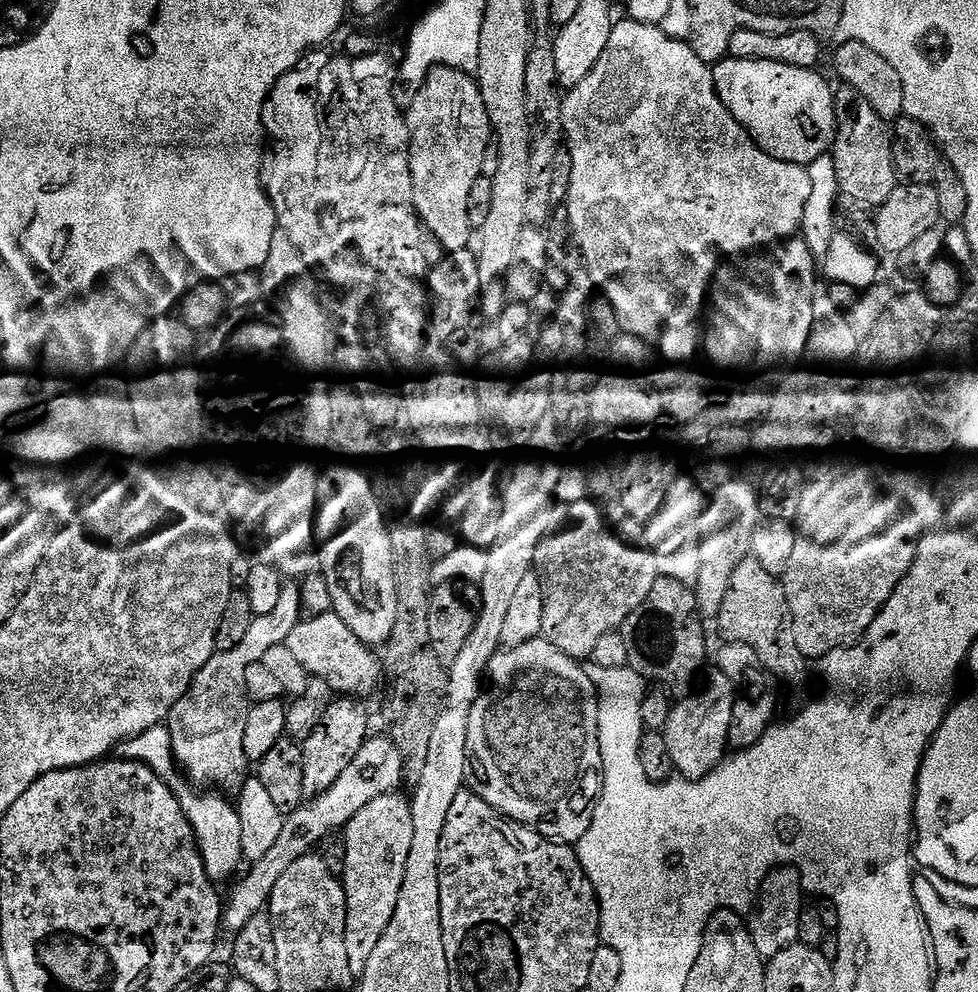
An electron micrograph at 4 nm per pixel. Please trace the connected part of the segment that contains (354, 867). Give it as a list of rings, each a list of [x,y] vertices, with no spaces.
[[[377,794],[372,802],[362,806],[348,827],[343,829],[342,843],[346,846],[346,862],[342,883],[346,894],[345,942],[350,970],[359,974],[366,970],[370,954],[374,954],[394,910],[406,874],[406,858],[414,838],[412,805],[407,795]]]

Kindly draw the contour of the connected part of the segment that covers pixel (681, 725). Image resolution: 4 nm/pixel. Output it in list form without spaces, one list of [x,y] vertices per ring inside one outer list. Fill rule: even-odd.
[[[712,670],[702,680],[673,703],[670,718],[662,730],[675,771],[683,779],[691,781],[706,778],[724,761],[729,751],[728,735],[737,697],[737,693],[732,692],[733,681],[718,670]]]

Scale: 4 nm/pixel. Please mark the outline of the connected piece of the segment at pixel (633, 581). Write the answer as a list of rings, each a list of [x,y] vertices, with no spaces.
[[[595,499],[574,502],[573,504],[557,503],[554,508],[554,523],[548,533],[538,542],[535,575],[540,582],[542,594],[542,630],[540,636],[549,640],[554,647],[562,650],[571,660],[587,661],[594,654],[594,646],[606,634],[615,632],[646,602],[646,594],[654,590],[658,578],[656,557],[647,547],[635,548],[627,544],[614,529],[608,525],[604,512]]]

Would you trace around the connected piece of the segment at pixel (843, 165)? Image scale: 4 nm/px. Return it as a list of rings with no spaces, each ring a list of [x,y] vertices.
[[[847,86],[841,89],[834,96],[836,139],[830,149],[841,193],[859,198],[861,202],[870,202],[873,206],[882,205],[898,187],[889,125],[877,114],[874,106],[870,106],[870,102],[858,94],[858,90]]]

